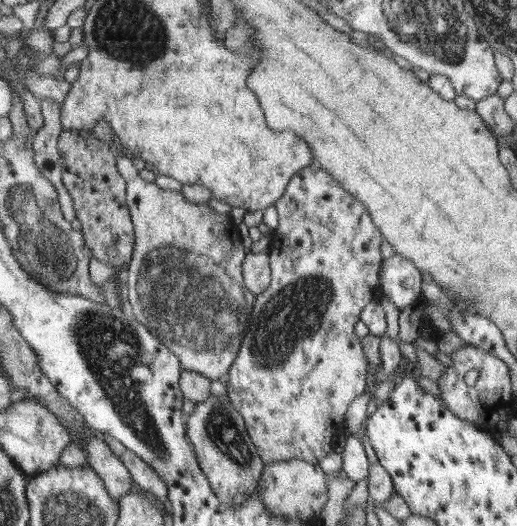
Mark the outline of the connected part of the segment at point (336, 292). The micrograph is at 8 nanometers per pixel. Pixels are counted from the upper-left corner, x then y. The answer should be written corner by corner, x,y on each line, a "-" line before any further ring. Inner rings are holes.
317,163
307,166
304,170
299,171
295,177
292,177
288,190
279,199
275,207
278,213
278,225
271,235
275,241
272,243
269,253
270,263
272,264
272,282
269,289
256,298
251,319
252,325
243,338
240,353
229,373
227,391
232,403
239,408
241,415
244,415
248,432
266,465
290,461
291,459
301,459
317,465
323,457
327,457
331,451
334,451
333,437
337,433
335,423
345,419
349,405
364,395
371,383
368,360
365,356
362,339
357,335
357,323
362,322
361,314
365,307
378,300
382,294
380,273
386,259
381,253
381,243
385,239
365,204
357,196
351,194
331,172
327,172

